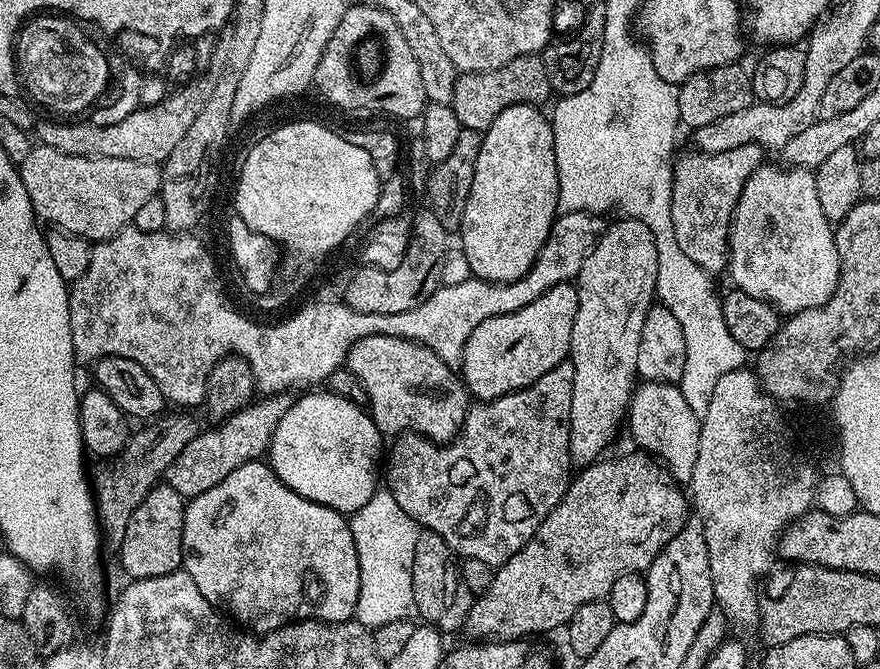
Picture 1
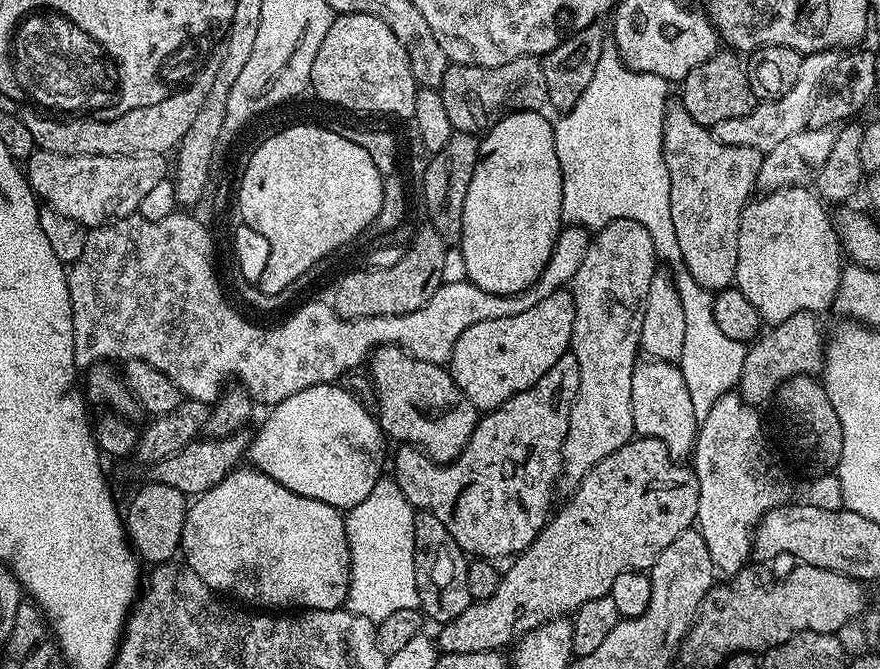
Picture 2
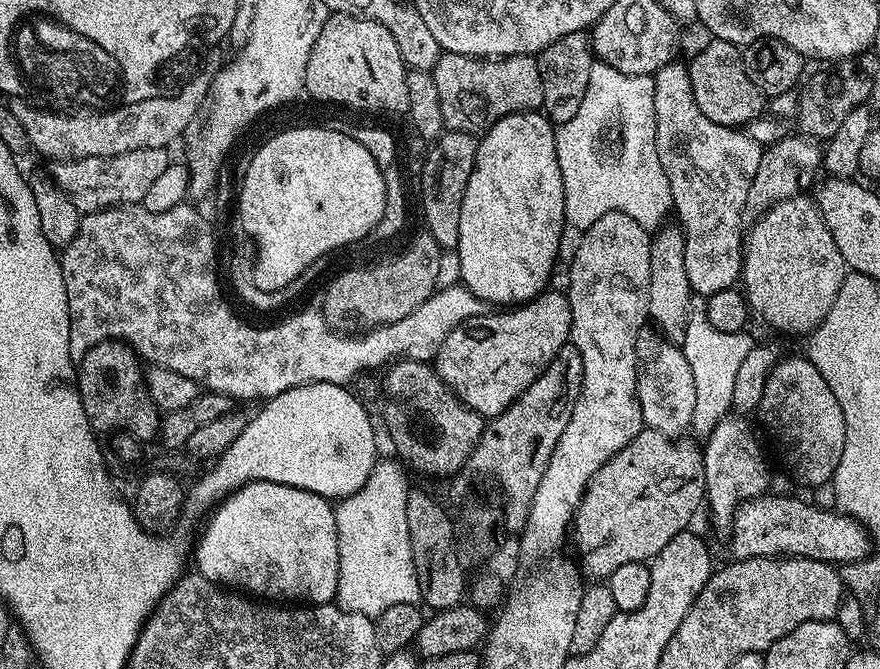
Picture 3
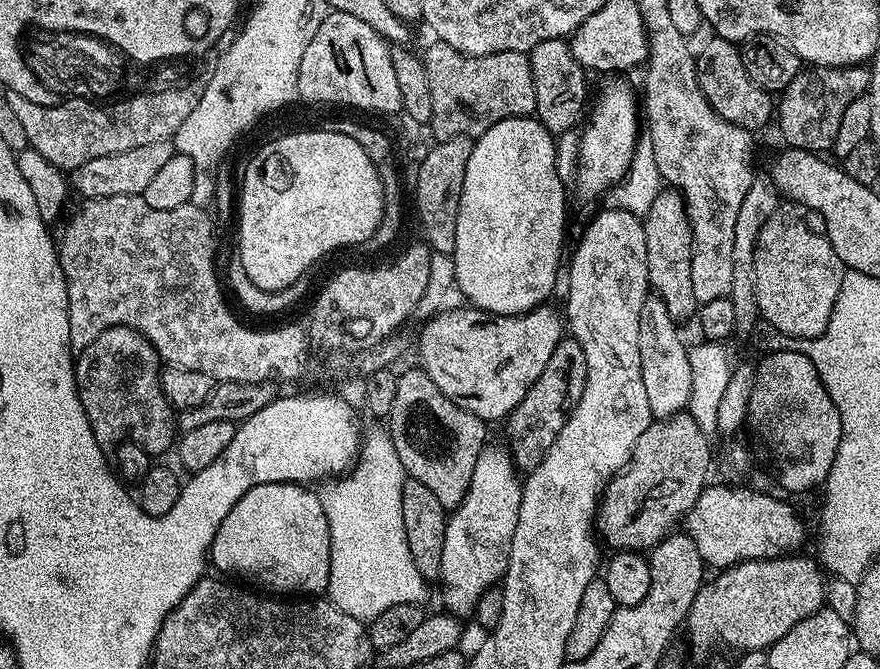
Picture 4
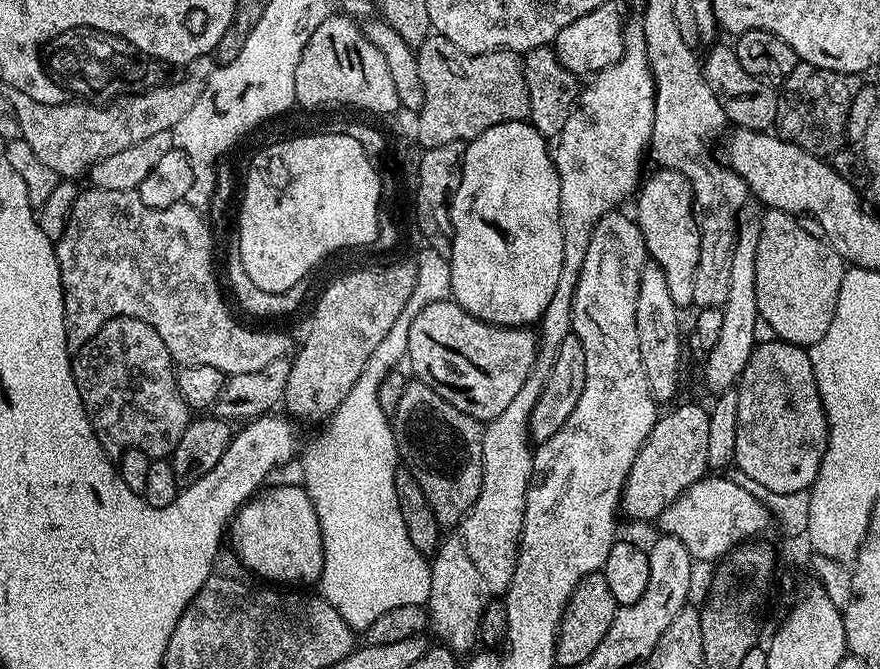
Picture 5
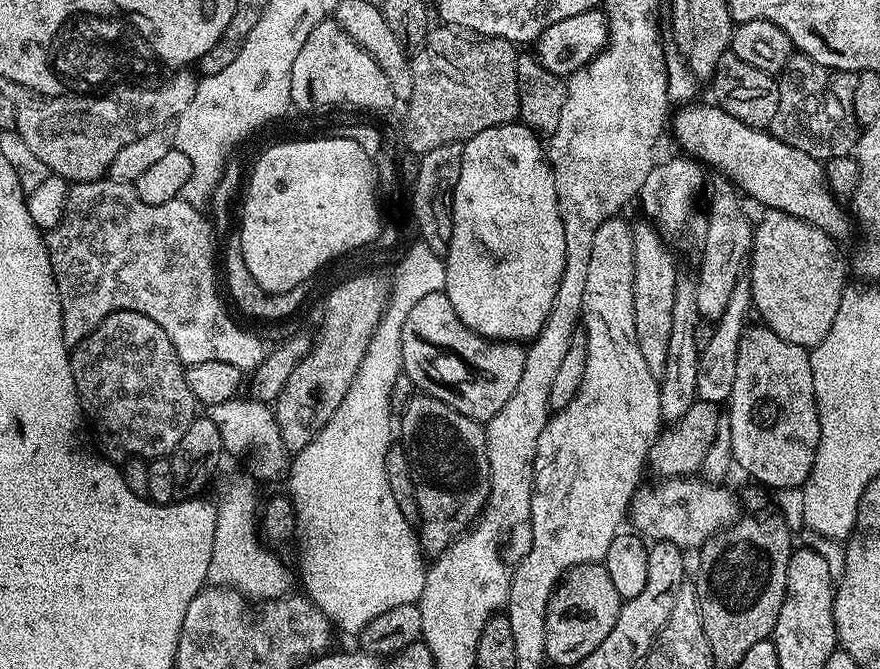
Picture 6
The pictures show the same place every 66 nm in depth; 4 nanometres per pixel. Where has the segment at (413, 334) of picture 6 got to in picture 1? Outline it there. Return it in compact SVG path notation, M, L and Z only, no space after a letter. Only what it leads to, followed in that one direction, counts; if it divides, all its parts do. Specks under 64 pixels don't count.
M569 282L546 290L542 298L534 298L534 302L522 306L522 310L486 318L464 343L458 369L464 387L481 401L505 396L538 382L546 370L554 370L554 366L569 359L574 314L578 314L578 294L575 283Z

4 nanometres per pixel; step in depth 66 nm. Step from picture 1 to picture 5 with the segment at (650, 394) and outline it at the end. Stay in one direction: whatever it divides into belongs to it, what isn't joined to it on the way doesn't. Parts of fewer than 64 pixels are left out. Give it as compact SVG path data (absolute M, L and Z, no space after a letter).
M645 263L638 286L638 310L636 325L638 326L638 350L642 354L642 370L646 370L646 382L650 386L650 394L657 402L675 401L676 387L680 384L680 316L674 298L670 298L670 290L666 286L666 278L658 265Z

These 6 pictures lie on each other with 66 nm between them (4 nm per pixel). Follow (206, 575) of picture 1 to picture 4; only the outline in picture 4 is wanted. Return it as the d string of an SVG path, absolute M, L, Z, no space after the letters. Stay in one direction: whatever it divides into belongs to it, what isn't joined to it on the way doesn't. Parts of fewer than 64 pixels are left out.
M263 484L262 486L254 486L252 489L250 489L249 492L246 494L242 494L242 498L238 498L238 502L235 504L235 506L232 507L230 510L230 514L226 514L226 518L222 522L222 526L218 526L218 534L214 538L214 542L212 543L212 547L210 549L210 564L211 567L214 569L217 568L220 572L233 572L236 576L241 576L244 580L253 580L256 584L261 584L264 588L273 588L273 593L276 594L288 594L284 592L300 592L296 594L303 594L305 597L308 598L316 598L319 597L321 594L327 593L328 591L328 583L330 582L330 526L326 522L326 510L322 506L322 502L320 501L319 495L314 491L311 492L313 489L311 487L305 486L303 484Z

